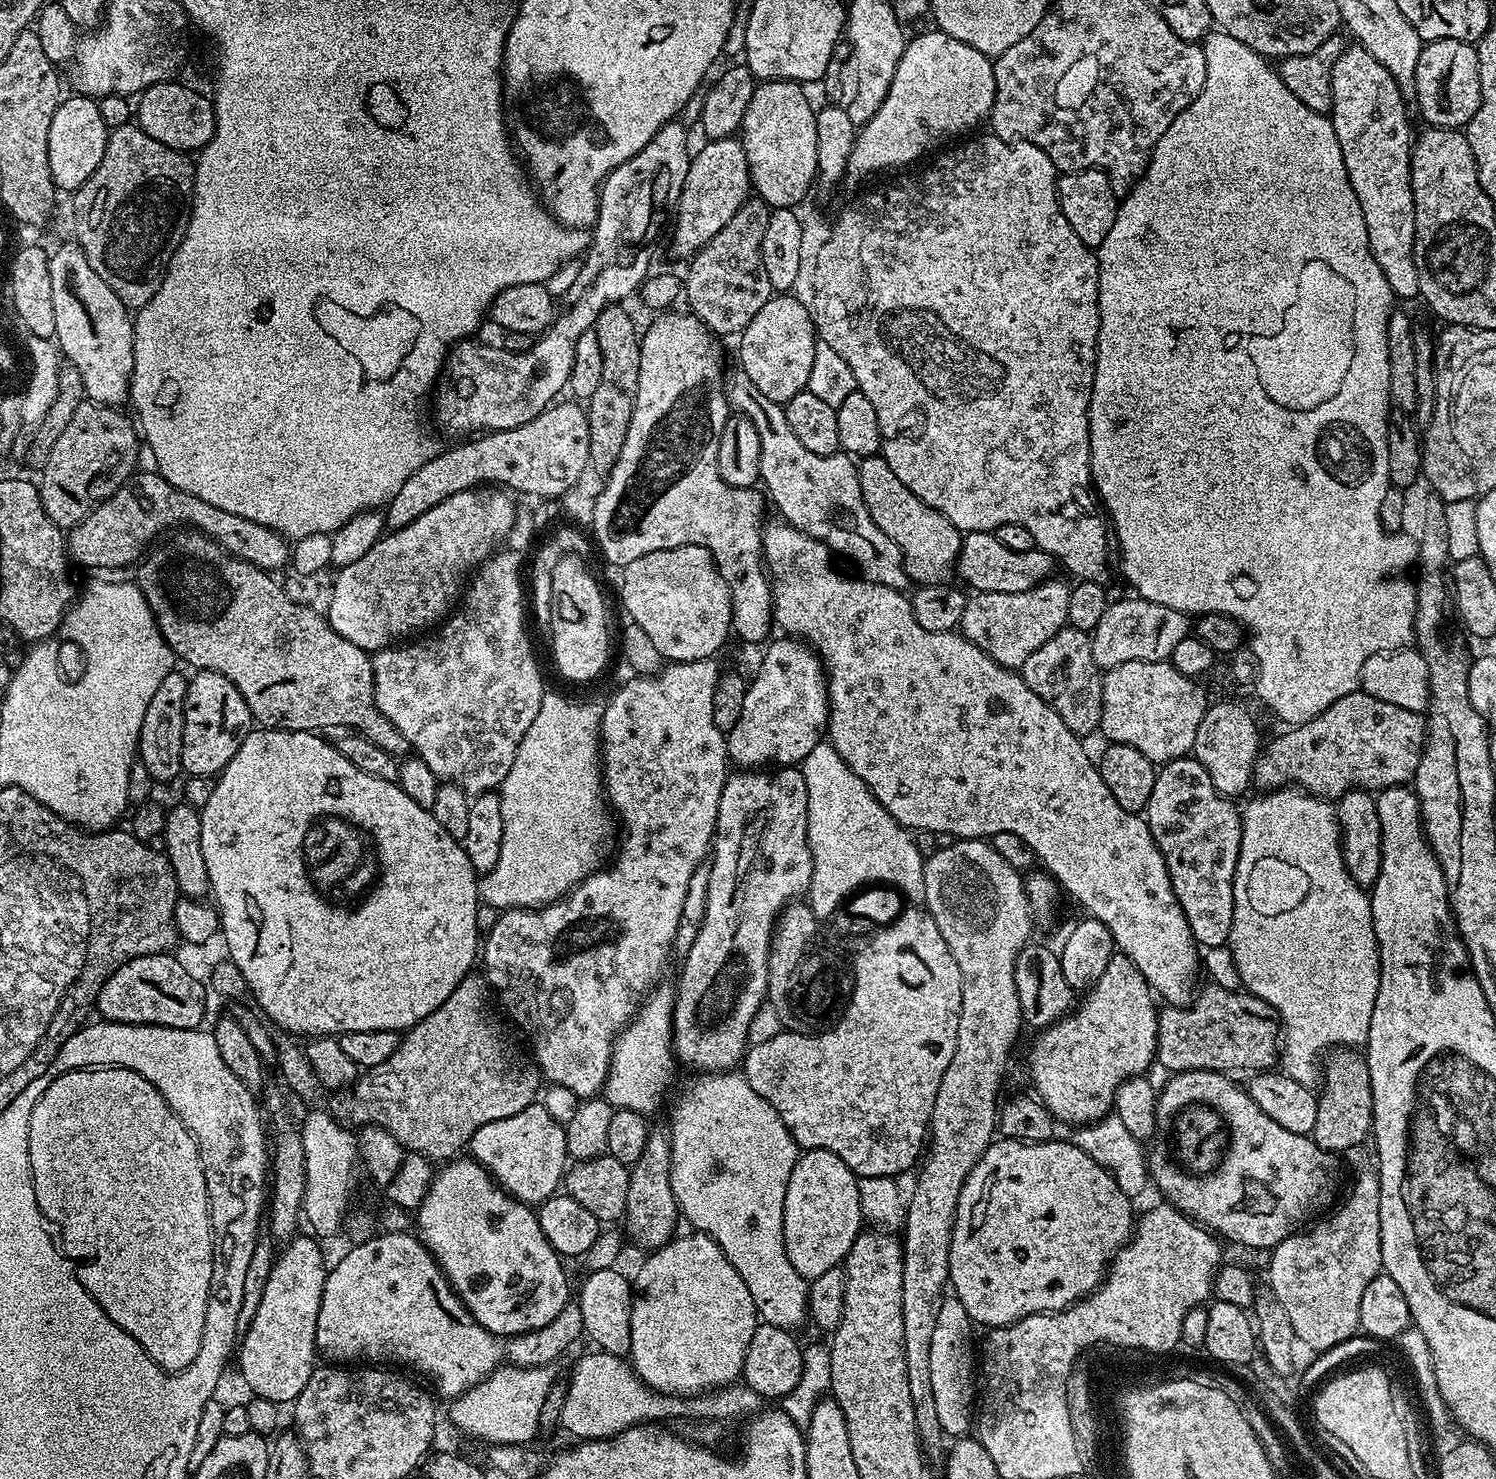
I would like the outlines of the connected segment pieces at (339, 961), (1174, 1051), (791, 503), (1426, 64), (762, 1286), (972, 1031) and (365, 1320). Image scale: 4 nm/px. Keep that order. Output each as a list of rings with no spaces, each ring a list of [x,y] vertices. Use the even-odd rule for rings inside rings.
[[[281,728],[253,730],[248,733],[248,736],[242,742],[242,746],[238,746],[238,754],[234,754],[234,758],[230,758],[230,762],[223,772],[215,777],[214,794],[210,794],[210,802],[206,802],[206,806],[199,809],[200,821],[202,822],[202,858],[206,858],[206,874],[208,875],[210,896],[214,901],[216,911],[220,913],[220,931],[224,933],[229,947],[228,960],[234,966],[238,966],[238,970],[242,970],[242,978],[246,978],[246,986],[251,999],[254,998],[260,1003],[261,1009],[259,1008],[259,1011],[272,1024],[273,1022],[276,1023],[275,1027],[277,1029],[283,1030],[296,1038],[304,1036],[309,1036],[309,1038],[318,1036],[339,1038],[345,1032],[403,1033],[405,1030],[415,1028],[418,1022],[422,1022],[422,1018],[434,1014],[434,1010],[438,1010],[438,1006],[442,1006],[442,1002],[446,1002],[446,998],[450,998],[450,994],[454,994],[454,986],[458,986],[458,982],[462,982],[462,978],[466,978],[473,971],[472,963],[475,960],[477,963],[478,949],[482,944],[482,929],[476,925],[478,874],[474,870],[474,866],[470,866],[470,858],[466,854],[463,843],[455,840],[450,834],[446,834],[446,830],[442,830],[442,826],[438,826],[438,818],[434,818],[434,814],[429,809],[418,806],[418,802],[413,802],[406,795],[406,790],[402,790],[396,781],[374,778],[374,774],[366,774],[366,770],[362,770],[354,762],[342,758],[342,754],[337,750],[335,743],[328,741],[327,744],[320,736],[323,735],[316,732],[283,732]]]
[[[1211,982],[1205,985],[1195,993],[1191,1004],[1159,1009],[1158,1064],[1168,1074],[1194,1070],[1237,1074],[1243,1068],[1249,1068],[1249,1073],[1255,1074],[1275,1069],[1278,1041],[1282,1036],[1282,1024],[1276,1011],[1247,990],[1226,990]]]
[[[776,406],[776,407],[773,407],[771,410],[773,412],[760,412],[758,414],[755,413],[754,419],[756,421],[756,429],[758,430],[758,438],[760,439],[760,445],[762,446],[762,454],[760,455],[760,480],[762,481],[762,484],[765,484],[765,486],[768,487],[769,493],[767,492],[767,495],[770,497],[770,500],[771,500],[770,495],[772,495],[772,500],[774,503],[776,503],[777,510],[780,511],[782,515],[784,515],[781,517],[783,517],[783,519],[785,521],[787,521],[787,523],[794,525],[798,530],[802,530],[803,532],[805,532],[807,534],[807,536],[809,536],[810,538],[814,538],[818,542],[822,542],[837,557],[845,556],[845,558],[848,559],[850,563],[856,564],[857,569],[855,568],[855,571],[857,573],[859,573],[859,575],[861,577],[863,577],[863,579],[869,580],[870,582],[874,582],[875,584],[881,584],[882,586],[890,586],[891,588],[898,588],[901,590],[907,589],[906,586],[909,587],[910,581],[908,579],[908,572],[906,569],[904,569],[904,559],[902,558],[902,550],[898,550],[898,546],[896,545],[896,543],[894,543],[893,540],[891,540],[890,538],[886,538],[886,534],[882,534],[882,530],[878,530],[878,526],[870,518],[870,514],[868,513],[868,507],[866,506],[866,502],[862,498],[862,486],[858,482],[858,464],[857,464],[857,461],[855,459],[853,459],[853,457],[845,454],[843,451],[835,452],[834,454],[830,454],[829,456],[823,456],[822,454],[810,454],[810,450],[806,450],[806,446],[802,446],[802,442],[798,442],[798,438],[794,438],[794,434],[790,430],[790,422],[786,422],[786,414],[784,413],[783,407]]]
[[[1430,40],[1421,47],[1416,67],[1416,95],[1414,103],[1420,107],[1425,125],[1433,128],[1463,129],[1474,118],[1480,105],[1480,63],[1473,45],[1461,40]]]
[[[709,1071],[707,1074],[697,1076],[700,1077],[681,1094],[680,1101],[677,1102],[676,1109],[672,1112],[672,1128],[670,1127],[672,1148],[670,1182],[674,1190],[676,1204],[680,1207],[681,1217],[685,1221],[689,1220],[695,1231],[704,1232],[711,1240],[718,1242],[718,1246],[722,1250],[722,1254],[726,1254],[730,1266],[734,1266],[734,1270],[738,1270],[738,1274],[742,1274],[742,1282],[746,1282],[746,1290],[750,1290],[750,1298],[754,1298],[757,1317],[763,1323],[796,1330],[795,1328],[809,1315],[809,1281],[801,1277],[797,1270],[794,1270],[794,1266],[791,1265],[790,1259],[787,1257],[786,1246],[783,1242],[783,1203],[786,1199],[787,1183],[790,1181],[790,1174],[794,1170],[798,1157],[798,1145],[788,1127],[782,1122],[778,1110],[774,1110],[774,1106],[770,1106],[770,1102],[766,1102],[766,1098],[754,1094],[750,1082],[746,1082],[746,1078],[739,1071]]]
[[[959,838],[948,842],[945,848],[940,848],[931,857],[925,859],[925,886],[926,894],[923,907],[938,922],[938,930],[942,930],[942,938],[946,938],[946,946],[950,946],[950,954],[954,954],[954,962],[958,962],[958,970],[962,974],[962,1010],[958,1018],[958,1042],[954,1046],[954,1058],[950,1058],[950,1066],[946,1066],[946,1074],[942,1074],[942,1082],[938,1086],[938,1098],[934,1098],[934,1110],[932,1111],[932,1123],[930,1125],[930,1143],[926,1148],[926,1155],[919,1165],[918,1173],[920,1177],[916,1180],[916,1185],[912,1188],[912,1197],[909,1195],[906,1200],[907,1212],[904,1216],[902,1225],[902,1247],[904,1250],[904,1261],[902,1262],[902,1338],[904,1339],[904,1353],[906,1354],[906,1378],[910,1382],[910,1398],[914,1406],[914,1418],[916,1419],[916,1436],[920,1439],[921,1445],[925,1449],[936,1448],[942,1441],[940,1423],[938,1422],[938,1410],[934,1410],[934,1389],[930,1386],[930,1337],[934,1334],[934,1325],[938,1319],[938,1310],[942,1310],[942,1302],[946,1295],[946,1285],[948,1284],[948,1263],[950,1262],[950,1234],[954,1230],[954,1218],[958,1210],[958,1194],[962,1194],[962,1186],[974,1170],[978,1158],[993,1143],[994,1137],[998,1132],[998,1101],[1001,1099],[1000,1087],[1004,1084],[1004,1075],[1008,1072],[1008,1059],[1012,1056],[1012,1047],[1016,1044],[1016,1039],[1020,1036],[1020,1024],[1022,1025],[1022,1013],[1018,1002],[1018,990],[1016,989],[1016,959],[1024,949],[1025,944],[1029,943],[1032,932],[1032,920],[1034,913],[1032,901],[1028,898],[1025,877],[1020,876],[1020,872],[995,848],[995,843],[987,839],[961,840]]]
[[[382,1232],[380,1236],[373,1235],[362,1244],[353,1245],[352,1250],[348,1251],[332,1269],[327,1271],[324,1279],[322,1306],[319,1307],[318,1326],[315,1328],[315,1338],[317,1351],[324,1357],[330,1359],[327,1361],[336,1364],[352,1364],[355,1362],[388,1362],[384,1360],[399,1360],[402,1364],[408,1364],[420,1372],[429,1374],[438,1386],[439,1392],[446,1396],[448,1400],[455,1399],[462,1393],[480,1384],[485,1377],[489,1376],[496,1368],[503,1367],[505,1364],[513,1364],[515,1367],[539,1368],[549,1367],[558,1359],[578,1338],[583,1335],[584,1323],[582,1322],[581,1308],[577,1301],[570,1300],[559,1314],[544,1327],[536,1331],[520,1333],[514,1337],[500,1337],[486,1330],[473,1315],[470,1314],[467,1307],[462,1304],[459,1296],[453,1290],[448,1279],[436,1259],[429,1253],[429,1250],[421,1241],[408,1232]]]

